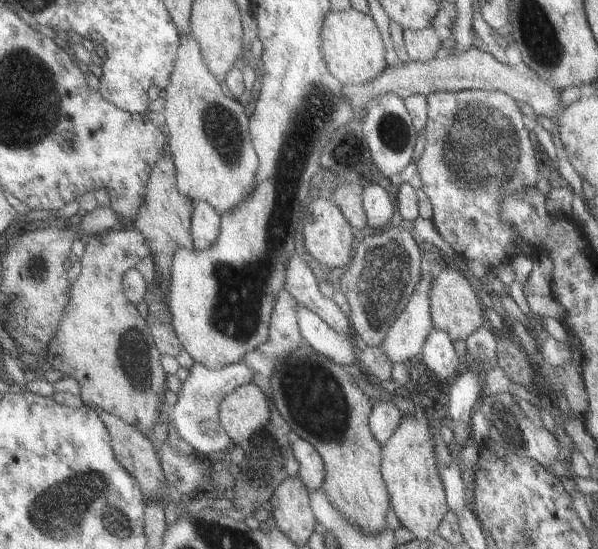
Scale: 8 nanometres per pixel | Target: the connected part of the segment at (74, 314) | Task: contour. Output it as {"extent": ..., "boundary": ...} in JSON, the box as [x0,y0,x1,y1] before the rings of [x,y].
{"extent":[45,226,168,436],"boundary":[[[119,226],[92,236],[83,255],[83,270],[73,283],[72,298],[61,328],[45,355],[53,368],[79,381],[81,396],[88,406],[122,417],[148,436],[162,420],[168,373],[161,365],[163,353],[156,344],[149,321],[139,313],[137,304],[126,294],[124,279],[130,269],[136,268],[149,255],[152,256],[150,241],[138,228]]]}

